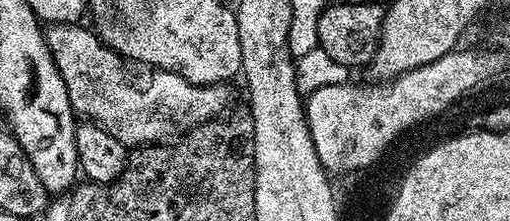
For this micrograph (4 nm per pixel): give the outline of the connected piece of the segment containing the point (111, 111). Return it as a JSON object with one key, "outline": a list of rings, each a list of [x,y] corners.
{"outline":[[[53,23],[45,29],[45,38],[47,40],[48,47],[51,50],[52,59],[55,62],[55,66],[58,68],[59,74],[63,78],[63,83],[66,84],[67,98],[70,100],[73,113],[79,117],[82,117],[83,119],[95,122],[95,124],[114,136],[116,140],[126,147],[135,148],[143,145],[156,145],[158,139],[160,139],[160,116],[168,116],[168,114],[170,114],[170,116],[174,116],[174,114],[178,114],[178,116],[190,116],[190,118],[186,118],[186,122],[188,122],[186,130],[184,128],[180,128],[182,133],[186,133],[190,127],[190,122],[192,122],[192,124],[200,124],[213,121],[214,119],[221,117],[223,115],[221,113],[225,110],[226,106],[230,102],[230,86],[227,83],[216,83],[214,85],[194,85],[192,82],[186,80],[181,74],[176,74],[170,70],[162,70],[152,66],[145,66],[143,64],[133,64],[129,59],[121,58],[121,56],[115,50],[112,50],[105,45],[105,43],[101,41],[99,35],[96,34],[93,29],[90,29],[89,27],[87,29],[84,27],[84,24]]]}

